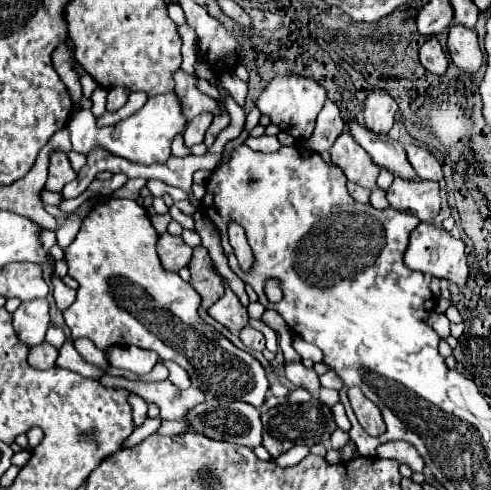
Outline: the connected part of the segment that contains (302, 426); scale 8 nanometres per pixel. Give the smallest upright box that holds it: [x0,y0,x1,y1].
[261,389,337,457]

